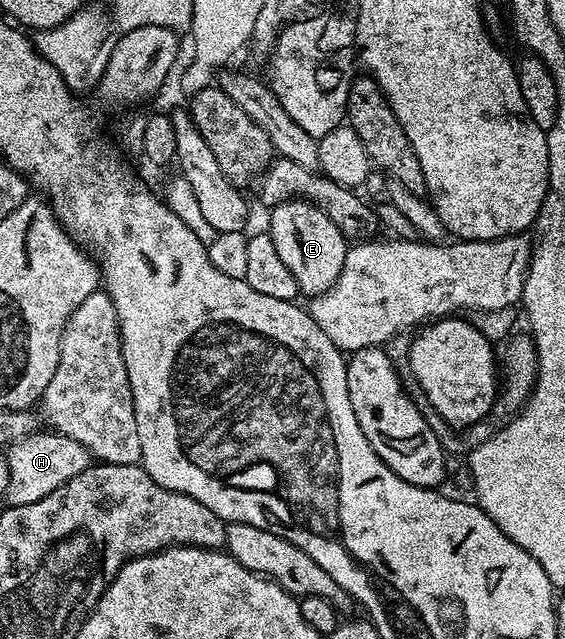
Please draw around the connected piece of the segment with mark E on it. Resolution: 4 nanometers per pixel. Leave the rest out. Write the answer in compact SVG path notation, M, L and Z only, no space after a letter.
M286 200L269 209L268 215L268 231L276 246L276 254L280 254L284 266L288 266L288 270L292 272L292 278L296 278L299 293L303 297L313 298L327 292L336 282L336 278L340 278L340 270L344 270L348 241L342 231L332 222L332 218L328 218L328 214L321 212L317 204L308 200Z

